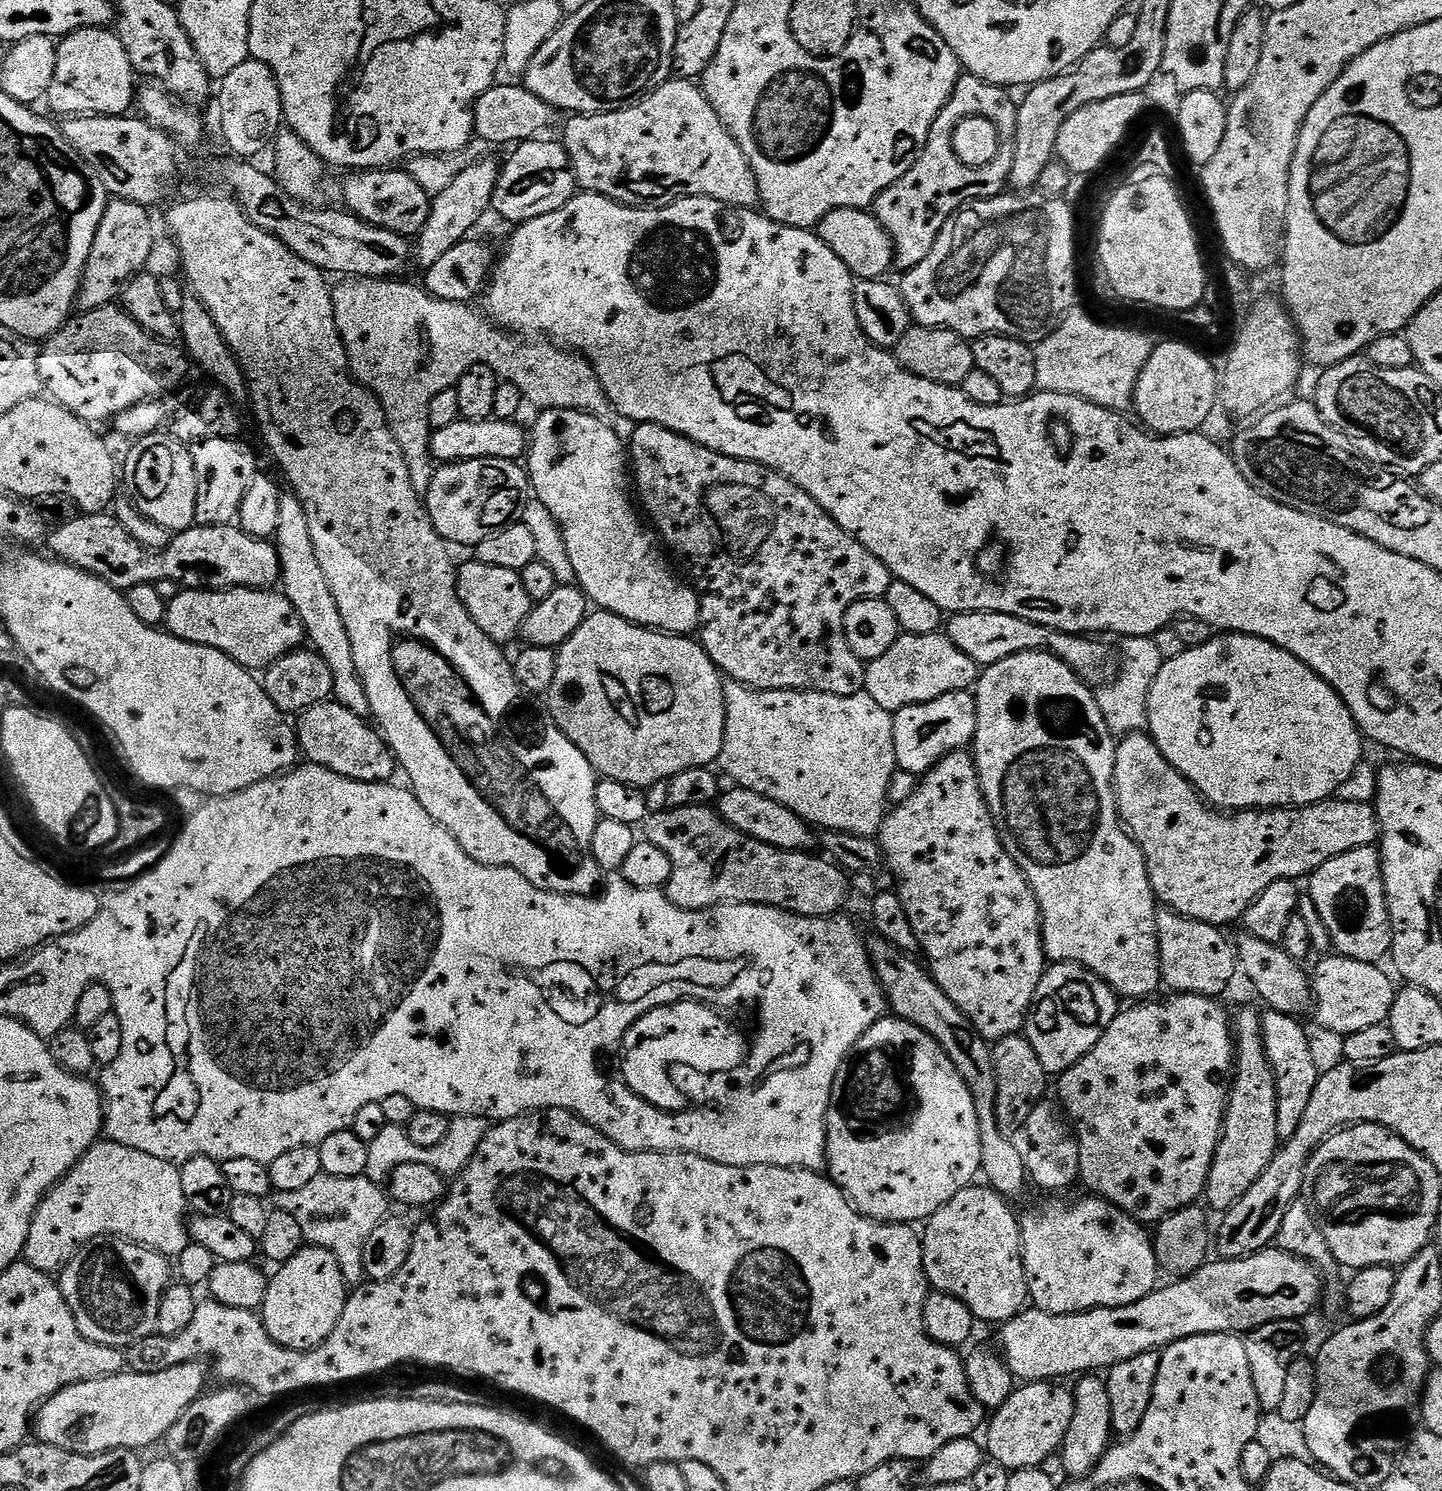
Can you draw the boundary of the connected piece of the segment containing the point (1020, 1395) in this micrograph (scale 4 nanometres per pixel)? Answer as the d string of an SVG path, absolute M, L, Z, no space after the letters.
M1028 1382L1023 1386L1017 1387L1016 1391L1012 1393L1011 1398L1009 1398L1006 1403L1001 1406L1001 1408L995 1409L991 1413L990 1419L986 1424L986 1432L988 1428L988 1440L986 1439L986 1452L987 1455L994 1461L998 1462L1002 1466L1006 1466L1009 1472L1014 1473L1018 1470L1026 1470L1027 1468L1039 1468L1041 1466L1047 1465L1047 1460L1057 1455L1060 1450L1060 1443L1066 1438L1066 1430L1070 1430L1070 1418L1074 1418L1074 1398L1072 1397L1071 1391L1066 1387L1059 1388L1061 1385L1056 1382Z

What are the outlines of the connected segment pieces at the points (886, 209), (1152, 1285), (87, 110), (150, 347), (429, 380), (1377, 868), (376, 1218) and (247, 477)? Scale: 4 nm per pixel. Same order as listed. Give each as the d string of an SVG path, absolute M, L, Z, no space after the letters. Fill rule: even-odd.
M961 74L954 86L954 94L946 102L946 106L938 110L938 118L934 118L934 126L930 126L930 138L926 138L926 146L918 162L914 162L914 166L910 166L910 170L906 170L906 174L902 174L902 178L898 178L898 182L894 182L894 186L887 188L876 200L874 215L886 230L886 234L890 234L894 249L894 264L897 269L907 270L918 266L918 262L922 262L922 258L926 258L926 254L934 250L934 242L938 242L938 234L942 234L942 226L946 226L946 222L952 219L964 205L971 204L974 200L989 200L1001 195L1009 187L1010 166L1014 166L1014 138L1018 138L1018 100L1012 95L1009 89L1000 84L991 84L971 74ZM971 116L981 116L990 120L1000 143L998 154L994 154L992 161L986 166L977 168L966 166L966 162L962 162L958 154L954 154L952 141L954 130Z
M1095 1194L1085 1197L1073 1204L1048 1200L1020 1220L1020 1252L1024 1256L1028 1295L1035 1307L1055 1316L1089 1312L1095 1308L1130 1306L1130 1302L1146 1298L1146 1294L1155 1292L1158 1287L1156 1245L1149 1229L1109 1200L1102 1200Z
M106 28L71 32L56 45L58 62L54 82L46 97L60 118L69 116L122 116L131 113L138 96L138 73L122 46L119 35Z
M120 306L73 315L43 341L38 355L40 377L56 403L89 422L115 421L118 414L138 406L138 402L172 394L187 378L190 365L183 347L151 336Z
M344 278L341 279L339 282L340 285L335 285L334 288L334 303L336 306L336 325L338 326L338 330L340 331L340 337L342 338L342 342L344 343L344 349L346 350L346 354L348 355L348 367L353 376L356 377L359 383L363 384L364 387L371 390L374 395L379 398L380 405L384 408L384 413L386 414L386 418L388 419L388 428L395 434L396 441L398 442L398 446L402 446L402 454L406 458L406 466L410 470L410 478L414 482L414 490L418 495L422 498L427 497L428 491L430 490L430 482L434 478L434 474L436 473L437 465L434 463L432 459L432 433L434 431L432 427L432 423L430 422L430 418L428 417L428 407L430 406L430 402L434 402L434 398L438 398L438 394L442 394L442 390L450 390L451 388L457 387L459 385L460 380L466 374L466 370L470 370L474 366L478 366L479 364L488 364L492 367L493 370L496 371L497 377L505 384L513 384L514 386L518 386L518 390L522 390L522 394L524 395L525 401L529 405L533 404L536 407L536 410L547 410L549 408L561 408L562 410L578 410L579 412L589 412L591 416L596 416L599 420L608 422L610 421L612 425L612 429L614 430L614 434L618 434L618 438L625 442L631 441L632 435L634 434L634 430L636 429L636 421L631 420L630 418L626 418L622 415L621 412L614 411L612 407L612 403L608 400L608 395L606 394L606 390L602 386L602 382L595 370L592 369L592 363L588 361L583 355L577 354L575 351L569 350L567 347L561 346L559 343L553 342L551 339L548 338L525 338L523 335L520 334L513 334L511 331L505 330L499 326L497 326L483 311L482 313L479 312L478 309L472 308L476 307L473 306L471 303L463 304L462 302L450 302L449 300L443 300L442 298L438 298L437 296L431 296L427 290L427 288L421 286L419 283L416 284L403 284L403 279L400 278L381 278L378 280L370 280L367 278Z
M1375 847L1355 848L1330 858L1318 871L1312 873L1307 884L1307 895L1314 898L1314 906L1318 906L1318 914L1322 914L1326 930L1330 930L1332 947L1339 955L1375 964L1391 953L1392 923L1386 902L1380 854Z
M321 1174L303 1190L279 1193L278 1199L279 1211L291 1214L297 1219L309 1245L326 1248L338 1258L346 1283L350 1286L365 1283L366 1242L390 1212L389 1197L381 1185L369 1180L367 1175L358 1178L334 1178Z
M210 438L195 445L196 475L200 478L200 500L196 504L196 524L231 524L240 515L242 498L250 482L258 475L256 456L243 444L243 439Z

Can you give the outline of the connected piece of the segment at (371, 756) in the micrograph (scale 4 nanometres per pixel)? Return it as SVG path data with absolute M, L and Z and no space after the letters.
M325 702L310 706L304 712L299 713L298 727L296 728L296 738L298 748L301 753L304 752L309 761L313 764L321 764L324 768L334 770L346 778L354 778L358 782L370 782L371 784L383 784L393 779L392 775L398 772L398 761L392 747L388 745L383 735L365 717L354 714L346 710L346 706L335 702Z

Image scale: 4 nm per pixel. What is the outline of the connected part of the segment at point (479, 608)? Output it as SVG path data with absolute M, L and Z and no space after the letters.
M476 559L469 564L461 563L456 569L456 589L458 598L466 606L470 618L493 640L495 644L508 646L515 636L521 635L526 618L531 614L534 601L522 586L520 573L502 570L502 566L486 566Z

